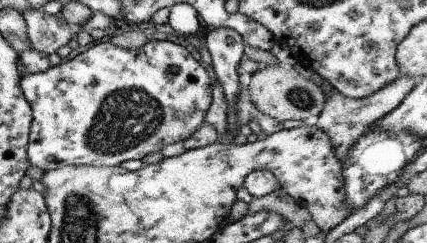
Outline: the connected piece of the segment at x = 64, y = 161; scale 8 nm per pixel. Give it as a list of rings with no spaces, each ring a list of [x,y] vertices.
[[[108,38],[93,42],[83,50],[74,52],[72,56],[62,60],[56,67],[49,67],[42,73],[26,74],[22,72],[20,83],[18,83],[24,99],[28,101],[32,113],[32,121],[30,122],[28,132],[28,143],[26,146],[26,155],[29,165],[34,165],[38,169],[50,171],[58,169],[60,166],[104,166],[112,167],[120,165],[122,161],[128,159],[142,159],[148,153],[156,153],[162,147],[176,143],[176,141],[184,141],[186,137],[190,137],[200,123],[204,122],[204,115],[211,102],[211,84],[208,73],[199,61],[196,61],[190,52],[181,45],[168,40],[152,40],[148,39],[140,49],[122,49],[116,45],[112,45]]]

